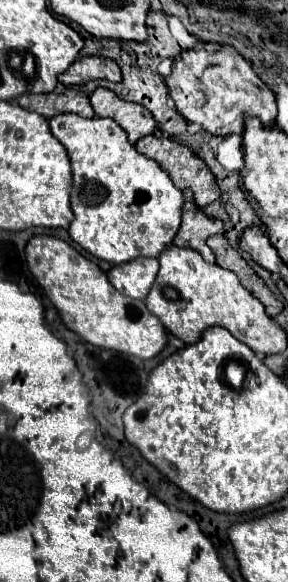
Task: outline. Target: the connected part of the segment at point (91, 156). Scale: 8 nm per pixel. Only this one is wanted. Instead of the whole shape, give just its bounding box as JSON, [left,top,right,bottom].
[49,112,181,300]

